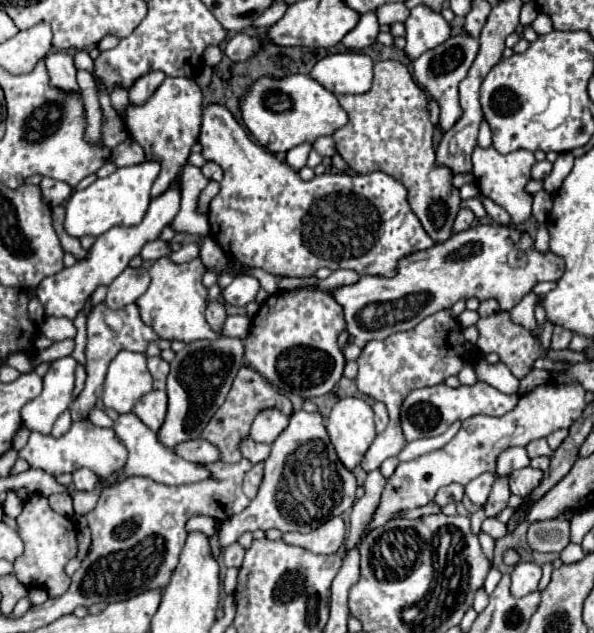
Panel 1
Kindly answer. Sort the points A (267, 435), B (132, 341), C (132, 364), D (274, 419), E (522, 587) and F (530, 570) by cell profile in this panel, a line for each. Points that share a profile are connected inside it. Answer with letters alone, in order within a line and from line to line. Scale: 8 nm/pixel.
A D
B
C
E F

